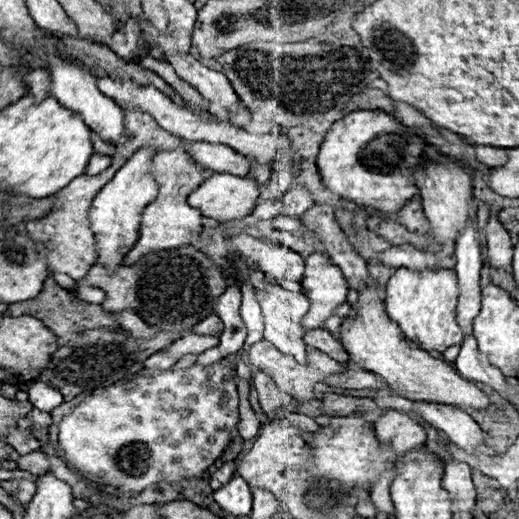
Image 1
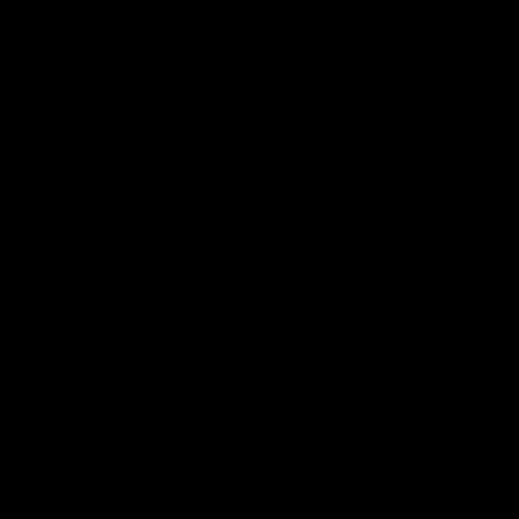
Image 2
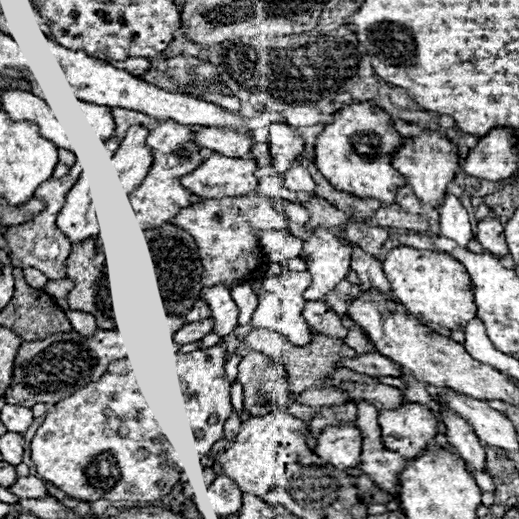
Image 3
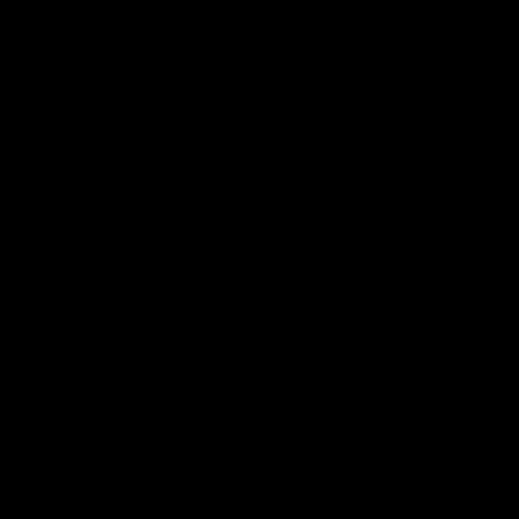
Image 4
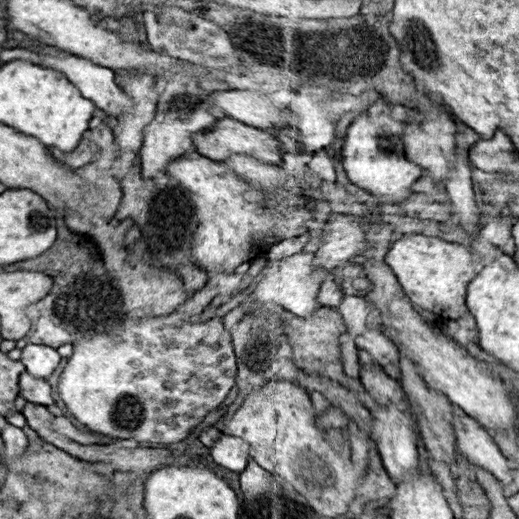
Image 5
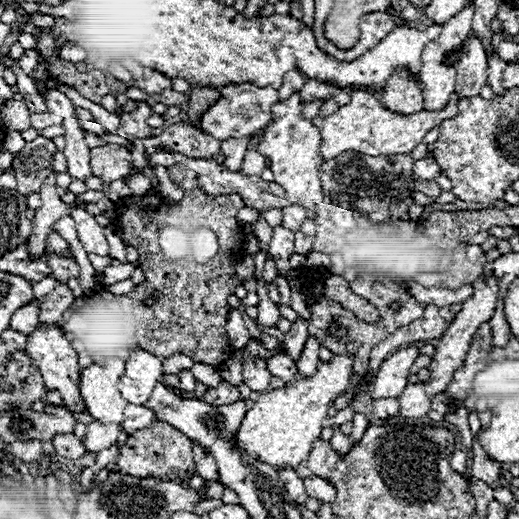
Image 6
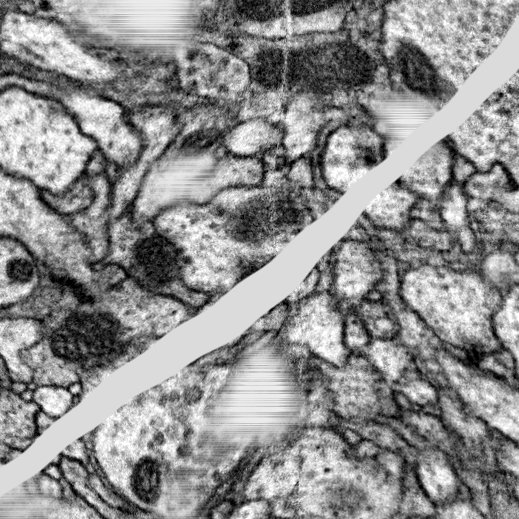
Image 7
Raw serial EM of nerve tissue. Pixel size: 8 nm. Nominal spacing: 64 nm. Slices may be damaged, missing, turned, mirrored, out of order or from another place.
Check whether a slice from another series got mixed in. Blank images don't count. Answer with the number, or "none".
6

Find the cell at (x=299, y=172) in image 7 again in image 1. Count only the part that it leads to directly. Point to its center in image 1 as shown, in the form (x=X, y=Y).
(x=294, y=203)

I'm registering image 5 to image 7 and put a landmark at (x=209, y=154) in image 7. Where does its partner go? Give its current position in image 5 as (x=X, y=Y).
(x=205, y=111)

